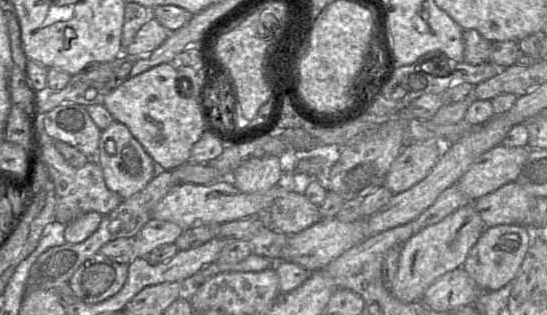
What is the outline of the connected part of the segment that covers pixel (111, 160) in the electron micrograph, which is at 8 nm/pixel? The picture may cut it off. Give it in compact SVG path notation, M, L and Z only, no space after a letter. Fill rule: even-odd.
M117 121L101 132L98 164L102 168L108 189L117 193L123 200L143 190L158 172L156 163L144 147L124 124Z

